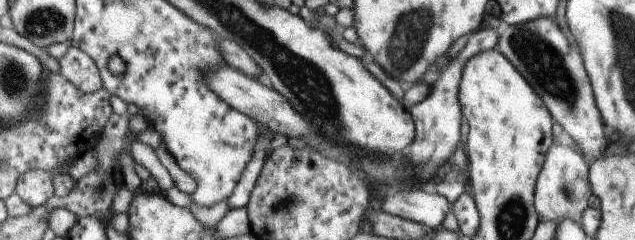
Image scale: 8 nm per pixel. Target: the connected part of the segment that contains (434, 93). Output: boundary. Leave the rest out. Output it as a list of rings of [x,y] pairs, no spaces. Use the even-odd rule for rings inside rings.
[[[479,27],[454,58],[445,55],[436,64],[440,75],[439,79],[429,84],[430,92],[427,99],[415,104],[411,109],[411,113],[415,115],[415,123],[417,123],[417,137],[413,147],[407,151],[405,158],[414,167],[414,183],[421,183],[434,178],[438,167],[441,164],[449,163],[453,151],[457,149],[459,143],[461,144],[461,137],[463,137],[461,135],[461,123],[465,117],[459,97],[462,75],[471,58],[477,57],[484,51],[495,50],[497,41],[498,31]]]

